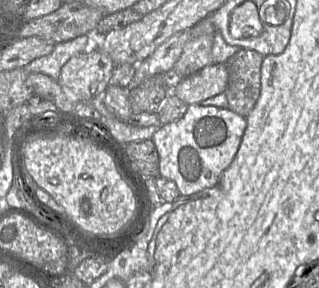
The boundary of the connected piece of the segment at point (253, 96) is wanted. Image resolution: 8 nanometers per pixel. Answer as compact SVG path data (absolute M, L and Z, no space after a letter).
M241 48L225 62L229 78L224 91L229 109L247 117L261 91L261 66L264 56L253 49Z

